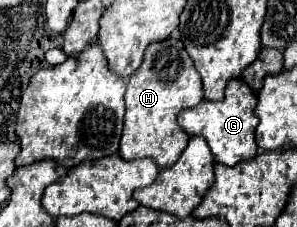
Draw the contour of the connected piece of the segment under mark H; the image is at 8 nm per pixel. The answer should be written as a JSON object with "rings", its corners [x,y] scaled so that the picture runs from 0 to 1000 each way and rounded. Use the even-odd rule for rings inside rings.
{"rings":[[[582,163],[508,189],[488,225],[475,295],[434,339],[428,366],[421,401],[428,489],[421,489],[421,559],[407,595],[401,683],[428,709],[508,692],[535,736],[576,736],[636,630],[636,595],[596,551],[596,498],[609,480],[663,463],[677,436],[684,436],[677,339],[643,251],[623,233],[616,198],[603,189],[603,207],[589,207]]]}

